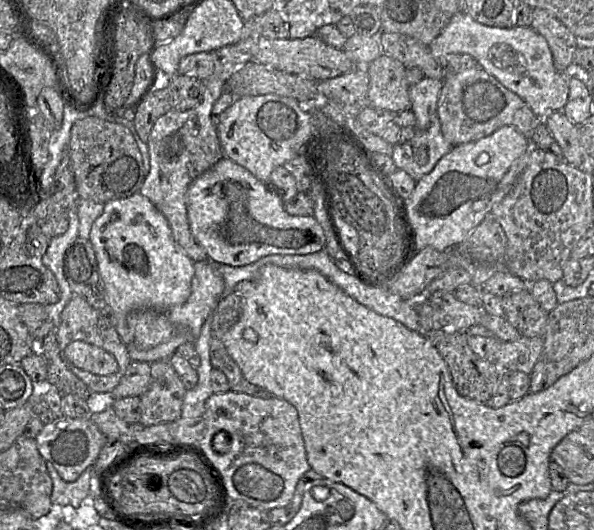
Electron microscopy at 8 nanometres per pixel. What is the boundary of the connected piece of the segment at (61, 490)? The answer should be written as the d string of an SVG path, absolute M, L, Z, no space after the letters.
M47 463L47 472L52 480L51 503L53 506L78 508L90 496L92 468L85 469L81 476L73 481L64 481L52 464Z

